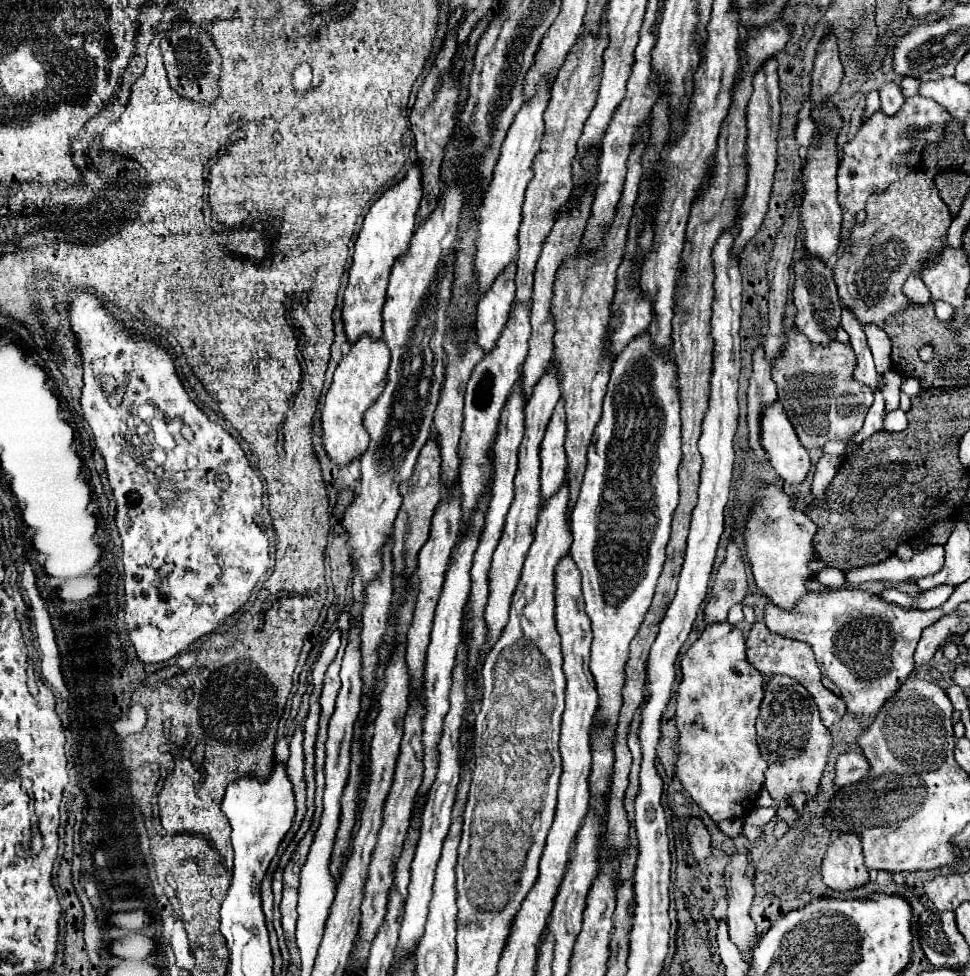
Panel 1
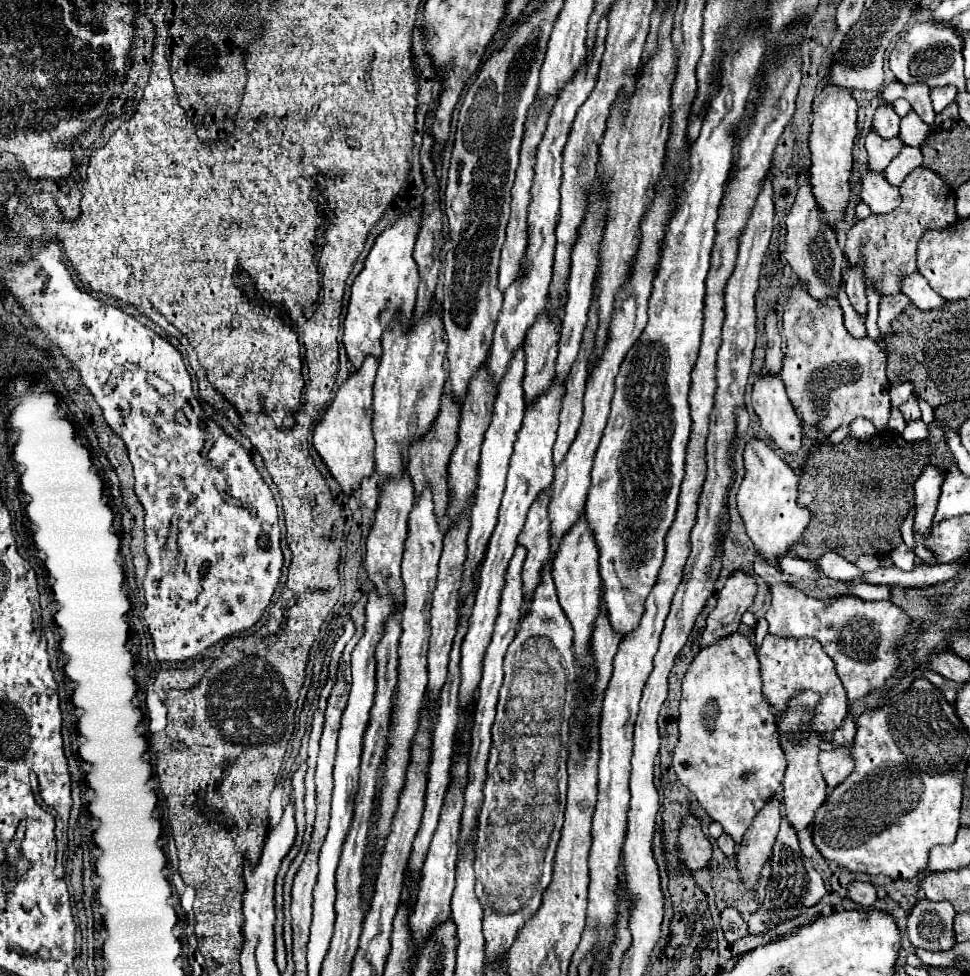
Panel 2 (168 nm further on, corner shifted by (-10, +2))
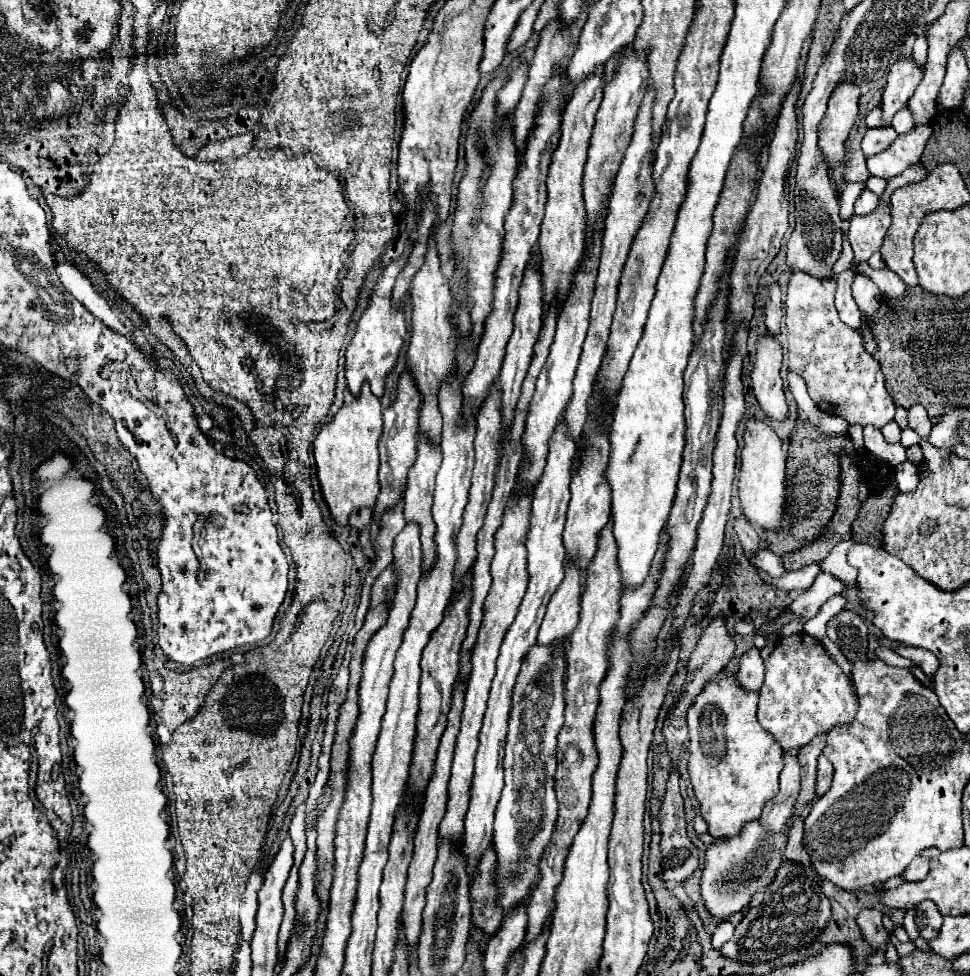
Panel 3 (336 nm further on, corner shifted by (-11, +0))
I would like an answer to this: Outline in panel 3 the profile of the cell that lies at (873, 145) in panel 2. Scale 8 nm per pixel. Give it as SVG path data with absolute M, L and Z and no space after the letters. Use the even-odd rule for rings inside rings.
M856 181L856 183L844 185L842 197L840 197L840 217L842 219L850 219L854 215L854 203L864 189L866 189L866 181Z

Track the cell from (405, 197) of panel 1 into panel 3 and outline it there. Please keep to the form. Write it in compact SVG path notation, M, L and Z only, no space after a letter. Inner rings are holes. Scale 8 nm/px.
M400 257L400 259L392 261L388 267L384 267L382 277L378 277L378 281L374 283L374 289L368 297L368 307L360 315L360 319L356 323L356 333L354 333L354 337L352 337L352 341L346 349L346 381L348 381L348 389L354 395L360 393L360 385L364 381L370 381L372 393L382 397L384 381L386 381L388 373L393 371L399 351L404 345L404 337L408 333L406 315L404 315L404 309L396 307L394 301L392 301L392 289L394 289L396 277L398 277L398 273L402 271L404 265L406 265L406 261L402 261L402 257Z

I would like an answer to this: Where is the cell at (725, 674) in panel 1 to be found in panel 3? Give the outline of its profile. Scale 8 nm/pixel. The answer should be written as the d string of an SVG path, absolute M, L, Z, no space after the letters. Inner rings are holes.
M724 673L706 681L688 709L688 775L708 831L718 839L738 837L746 823L760 817L764 803L778 791L784 751L756 717L758 695L758 691L744 689L736 673Z

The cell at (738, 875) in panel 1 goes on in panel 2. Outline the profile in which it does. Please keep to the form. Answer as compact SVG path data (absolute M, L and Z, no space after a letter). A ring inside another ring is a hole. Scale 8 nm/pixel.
M773 795L771 801L767 801L767 805L763 805L763 809L759 809L759 813L755 815L751 827L747 829L741 841L741 851L737 855L739 873L747 889L753 889L761 877L761 869L767 863L775 843L779 823L781 823L781 799L779 795Z

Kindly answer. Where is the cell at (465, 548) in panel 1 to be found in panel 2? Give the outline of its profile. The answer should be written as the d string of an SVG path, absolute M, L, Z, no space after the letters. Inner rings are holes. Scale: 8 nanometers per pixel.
M519 349L519 353L515 353L515 361L511 361L511 369L507 369L507 377L503 377L503 385L499 385L499 393L495 395L495 409L493 409L493 417L491 417L491 425L485 433L485 441L481 447L481 461L479 461L479 487L475 493L475 505L471 511L471 531L469 531L469 555L465 561L465 571L463 571L463 587L459 593L459 599L463 599L471 585L473 585L473 573L475 567L479 565L479 561L483 559L483 553L487 549L489 537L495 529L495 521L497 521L497 513L499 513L499 501L503 497L503 489L505 489L505 477L507 477L507 469L509 469L509 459L513 453L513 443L517 439L517 431L521 429L521 421L523 421L523 349Z

